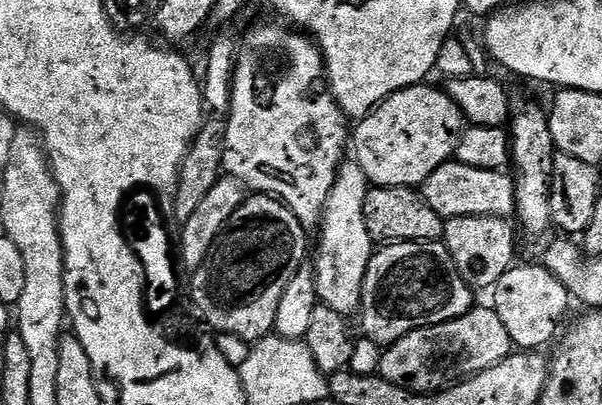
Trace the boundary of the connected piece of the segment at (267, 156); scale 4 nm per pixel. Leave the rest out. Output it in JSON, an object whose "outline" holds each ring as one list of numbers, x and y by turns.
{"outline":[[263,24,253,29,244,38,243,48,241,44,238,49,231,78,231,106,225,116,223,172,230,179,239,181,244,189,252,188,255,192,284,200,301,223,314,225,335,185,343,148,345,152,349,144,349,128,343,125,345,118,335,97,327,90,319,92,319,87,325,84,325,61,318,44,302,31,287,28]]}

